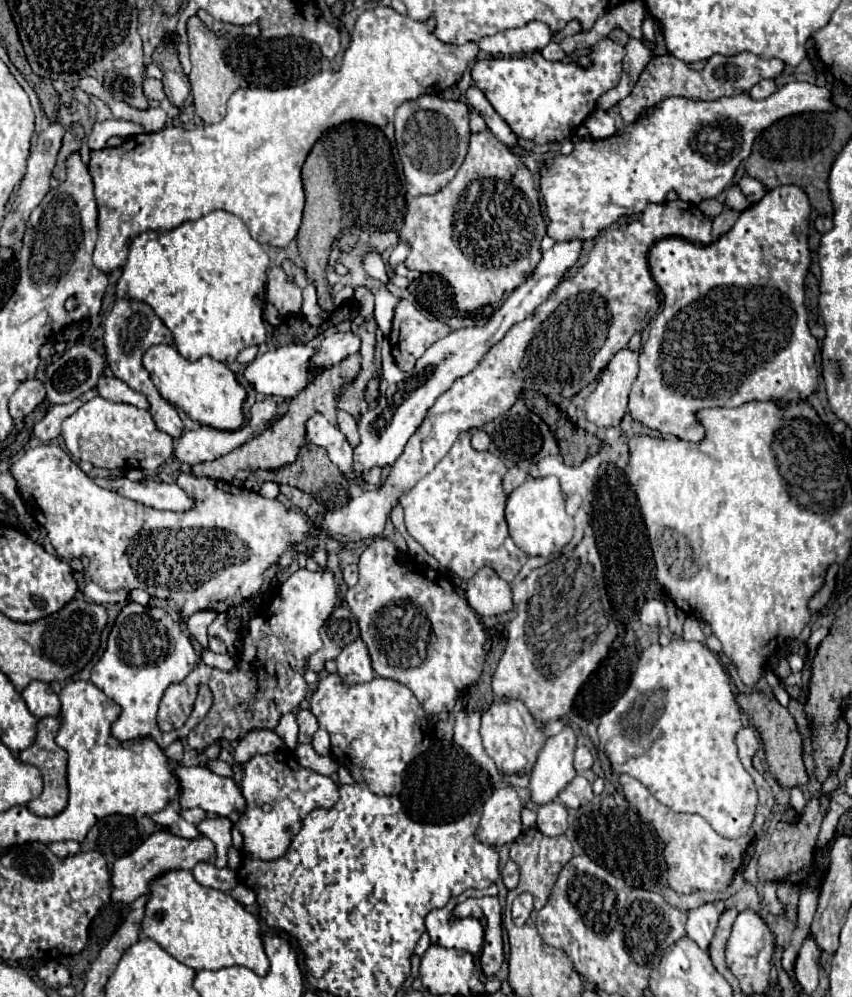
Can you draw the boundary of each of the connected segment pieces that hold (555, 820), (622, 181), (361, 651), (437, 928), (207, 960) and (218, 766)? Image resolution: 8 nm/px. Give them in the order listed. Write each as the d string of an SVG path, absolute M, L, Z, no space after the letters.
M550 801L538 807L536 827L544 831L544 835L562 835L568 829L568 811L560 801Z
M792 81L780 87L766 99L752 99L748 93L722 97L716 101L694 101L686 97L664 97L654 107L606 139L578 139L570 155L558 155L540 167L540 193L546 205L548 235L554 241L588 241L610 227L624 215L638 215L648 203L664 203L670 191L676 191L682 201L700 203L720 195L734 179L736 169L752 153L752 143L758 133L774 121L804 113L804 111L834 111L832 91L804 81Z
M360 637L356 641L348 643L336 661L338 661L338 673L350 685L366 683L366 681L372 681L376 677L376 673L372 669L368 647Z
M496 885L476 891L468 889L466 893L452 897L448 905L434 909L426 915L426 929L432 939L432 943L440 943L442 947L454 947L454 949L464 949L472 955L478 955L484 943L484 927L480 925L478 919L474 917L454 917L454 907L462 903L468 897L486 897L486 895L496 895L498 889Z
M168 871L152 881L150 895L142 933L160 943L180 963L194 971L240 965L260 977L268 973L270 963L264 953L258 919L228 893L202 887L190 871Z
M210 761L208 763L208 769L210 771L214 771L216 775L224 775L224 777L232 777L234 775L234 771L232 771L232 767L226 763L226 761Z

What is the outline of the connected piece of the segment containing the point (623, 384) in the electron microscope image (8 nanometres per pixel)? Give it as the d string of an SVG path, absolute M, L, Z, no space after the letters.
M622 349L602 371L596 389L586 399L584 411L598 427L618 427L628 413L628 393L638 375L638 355Z

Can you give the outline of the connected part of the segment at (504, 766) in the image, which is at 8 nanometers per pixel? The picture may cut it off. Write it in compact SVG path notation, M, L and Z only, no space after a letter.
M518 699L492 703L488 711L482 713L482 727L480 735L486 747L486 753L494 759L496 767L502 773L526 773L532 771L536 763L536 755L540 753L540 747L544 745L546 735L538 731L538 727L532 723L532 715L526 709L526 705Z

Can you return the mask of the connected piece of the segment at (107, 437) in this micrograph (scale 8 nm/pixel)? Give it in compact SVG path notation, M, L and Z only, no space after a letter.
M98 395L86 401L74 415L64 419L62 437L76 461L90 461L104 469L138 467L142 471L156 471L172 453L172 437L156 429L156 423L146 409L124 403L108 403Z

